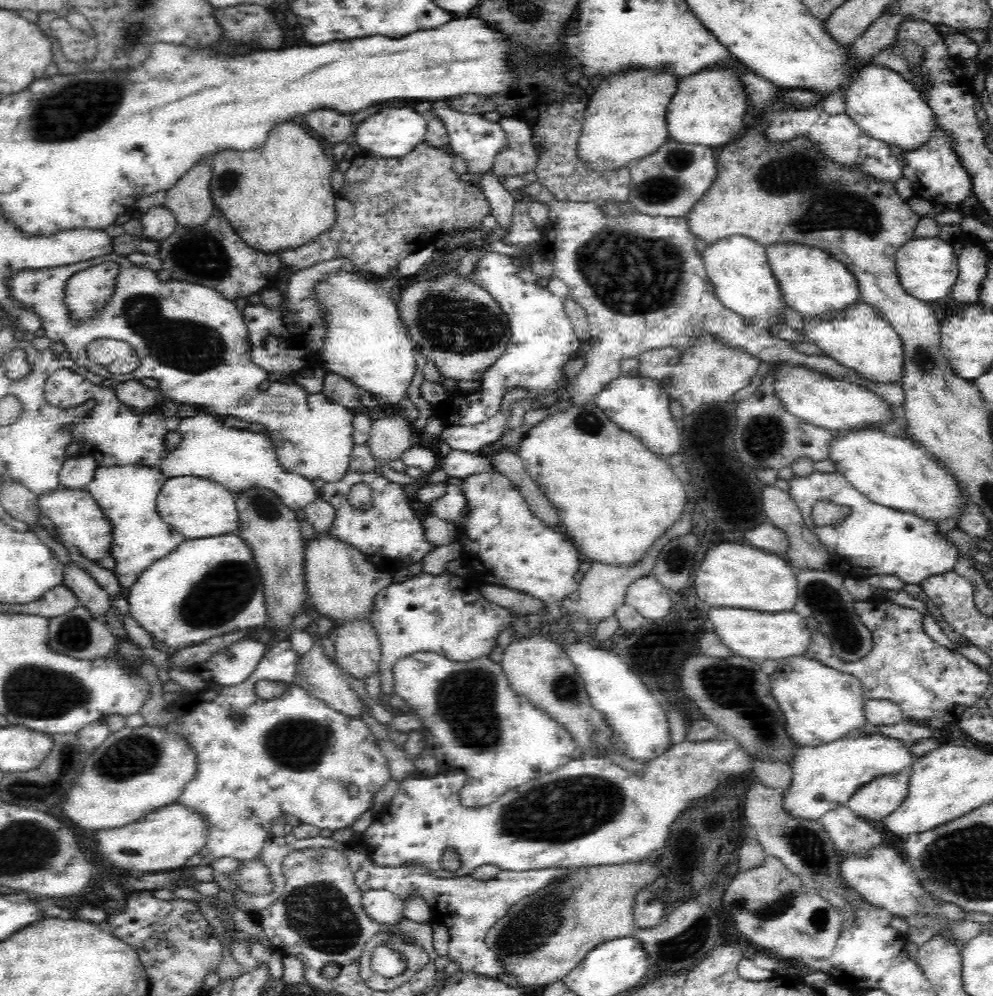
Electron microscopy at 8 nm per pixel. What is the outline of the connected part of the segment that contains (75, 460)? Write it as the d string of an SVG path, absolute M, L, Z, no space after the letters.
M83 451L71 458L65 458L58 471L59 484L69 489L84 489L92 480L96 467L94 458Z

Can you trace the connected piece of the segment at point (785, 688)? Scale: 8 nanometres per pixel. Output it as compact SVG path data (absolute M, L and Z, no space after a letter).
M802 655L779 658L776 662L775 671L768 676L769 688L784 714L783 730L793 744L825 745L844 737L849 730L864 727L864 698L856 677Z

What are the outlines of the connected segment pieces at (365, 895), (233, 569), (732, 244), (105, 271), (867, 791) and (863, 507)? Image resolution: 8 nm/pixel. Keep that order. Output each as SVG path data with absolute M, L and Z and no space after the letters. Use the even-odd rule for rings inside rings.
M368 889L361 894L364 911L384 926L394 925L403 916L403 900L386 889Z
M224 534L206 540L185 540L174 552L148 566L130 586L124 598L136 624L152 635L152 641L162 642L174 652L202 644L216 636L265 626L268 623L268 610L263 591L264 586L250 549L237 534Z
M726 235L708 243L699 255L716 296L728 309L744 315L752 321L752 325L764 328L774 321L784 320L784 302L767 263L765 247L756 239L748 235Z
M102 261L70 276L65 283L64 299L71 314L77 320L86 320L102 310L112 294L117 274L118 264Z
M896 771L864 783L848 800L852 812L870 820L884 820L908 792L909 773Z
M814 470L808 476L794 476L789 482L788 494L801 510L805 525L818 535L824 547L830 552L830 564L836 575L853 579L872 577L876 574L892 574L903 580L905 584L921 585L928 578L953 571L954 563L958 558L956 544L942 534L936 519L924 519L920 513L910 510L898 510L892 507L872 502L871 498L862 494L853 484L850 484L845 476L839 472L820 473ZM817 500L827 500L834 506L850 506L850 514L844 516L840 522L818 526L814 524L811 511Z

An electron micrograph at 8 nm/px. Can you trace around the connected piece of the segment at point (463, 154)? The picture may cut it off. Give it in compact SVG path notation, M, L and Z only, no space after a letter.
M434 100L431 102L429 117L436 117L442 127L448 133L448 148L452 156L458 156L466 163L466 173L478 174L478 172L490 171L494 164L494 156L505 145L504 131L499 122L492 123L484 117L474 114L464 114L451 108L451 103L446 100Z

